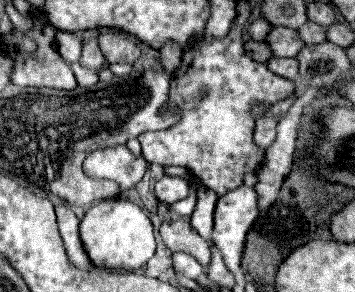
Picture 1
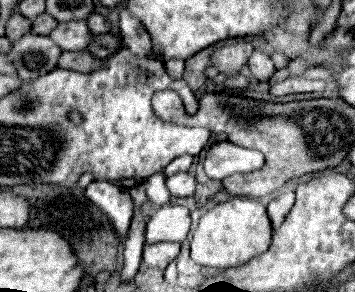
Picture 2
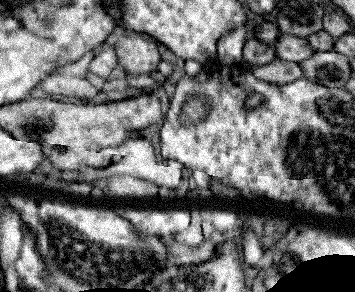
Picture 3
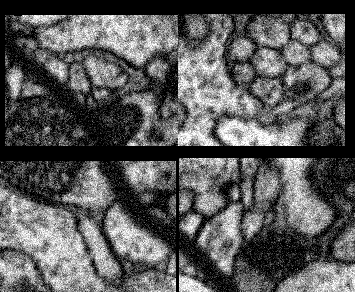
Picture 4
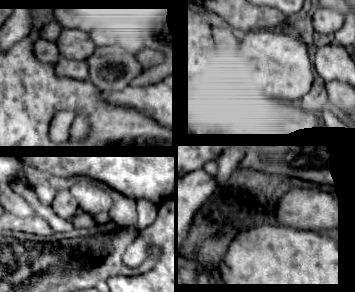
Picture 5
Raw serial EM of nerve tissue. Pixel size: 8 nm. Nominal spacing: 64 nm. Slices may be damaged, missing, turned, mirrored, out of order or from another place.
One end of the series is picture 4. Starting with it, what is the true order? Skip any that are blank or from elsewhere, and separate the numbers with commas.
4, 1, 5, 2, 3

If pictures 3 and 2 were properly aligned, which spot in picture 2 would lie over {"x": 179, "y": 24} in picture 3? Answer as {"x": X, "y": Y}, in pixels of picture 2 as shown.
{"x": 191, "y": 33}

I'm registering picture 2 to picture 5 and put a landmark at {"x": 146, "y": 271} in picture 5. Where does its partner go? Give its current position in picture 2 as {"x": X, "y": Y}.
{"x": 171, "y": 120}

